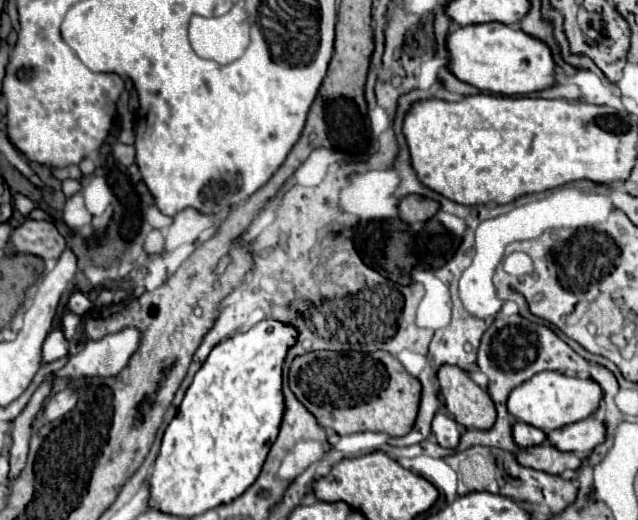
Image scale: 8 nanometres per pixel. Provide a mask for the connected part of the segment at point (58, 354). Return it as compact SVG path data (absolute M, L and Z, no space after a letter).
M59 322L59 326L53 328L43 342L43 364L55 362L55 360L67 356L67 348L69 348L69 344L67 344L67 338L65 338L61 322Z

